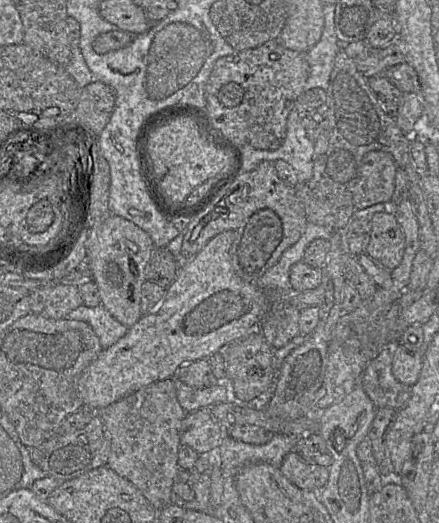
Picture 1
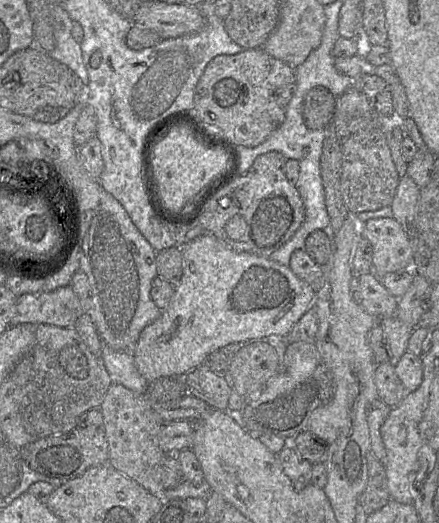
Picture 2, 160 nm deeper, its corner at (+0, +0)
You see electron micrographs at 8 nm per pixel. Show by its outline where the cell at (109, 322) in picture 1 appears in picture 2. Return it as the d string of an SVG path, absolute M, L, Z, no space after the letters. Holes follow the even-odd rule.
M102 342L101 356L112 383L121 384L136 394L146 393L149 381L138 371L132 352L117 351Z

